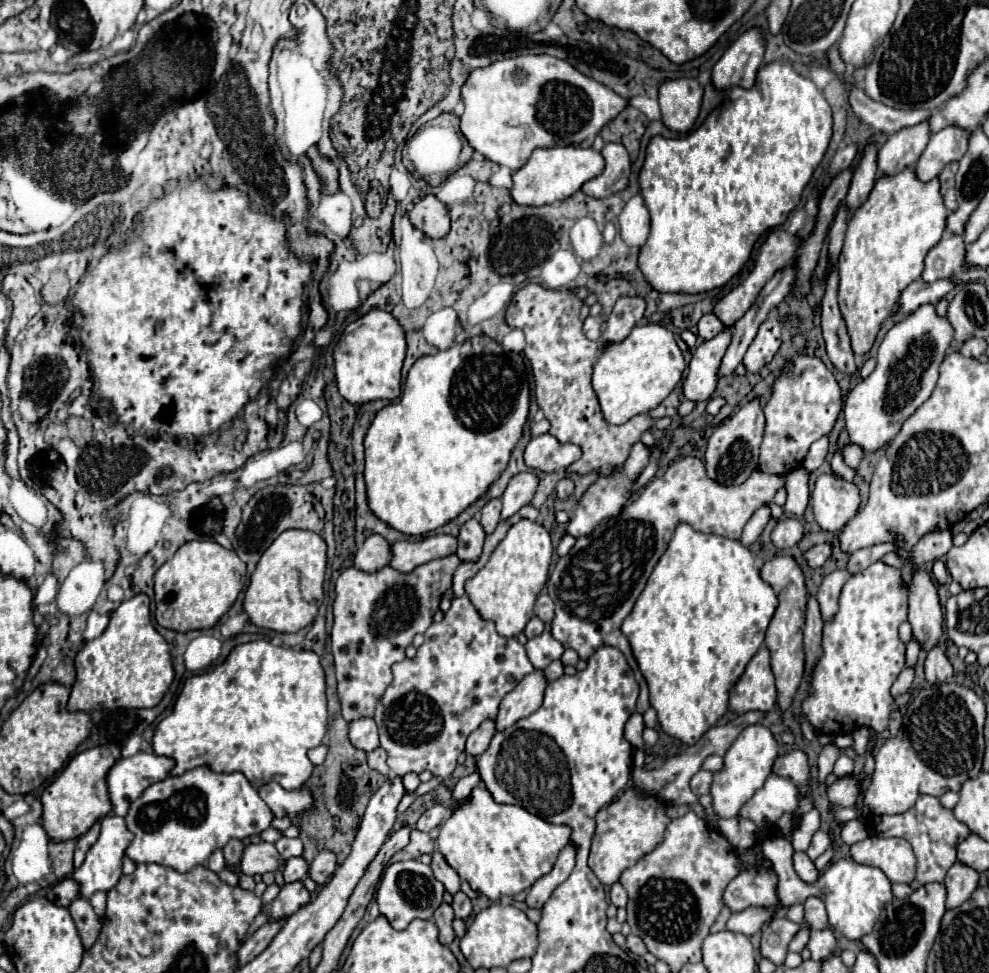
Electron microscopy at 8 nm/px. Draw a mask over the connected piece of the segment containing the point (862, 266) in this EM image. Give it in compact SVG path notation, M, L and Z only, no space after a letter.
M909 166L893 176L879 176L869 198L851 214L845 244L839 256L839 308L847 322L847 330L851 336L851 346L857 356L863 356L871 350L875 336L881 328L881 322L895 314L897 298L905 286L917 280L923 272L925 254L941 240L947 220L947 208L943 204L943 196L939 192L939 180L933 178L923 182L917 178L915 168Z

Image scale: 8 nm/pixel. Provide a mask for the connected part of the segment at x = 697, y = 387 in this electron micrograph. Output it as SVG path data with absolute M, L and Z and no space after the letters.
M727 326L721 334L717 334L711 340L701 342L695 348L691 364L689 364L689 374L683 382L685 398L701 402L713 396L713 392L717 390L717 382L719 382L717 374L719 374L721 358L731 342L731 330L733 328Z

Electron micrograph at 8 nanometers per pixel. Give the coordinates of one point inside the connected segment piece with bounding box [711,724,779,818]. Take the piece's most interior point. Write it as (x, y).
(748, 762)

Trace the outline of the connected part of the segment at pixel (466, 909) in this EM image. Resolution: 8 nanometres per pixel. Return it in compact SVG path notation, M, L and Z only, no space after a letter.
M457 892L455 896L453 896L453 910L455 910L455 916L457 918L461 918L461 920L465 920L465 918L469 918L469 914L471 914L471 900L469 900L469 896L465 894L465 892Z

